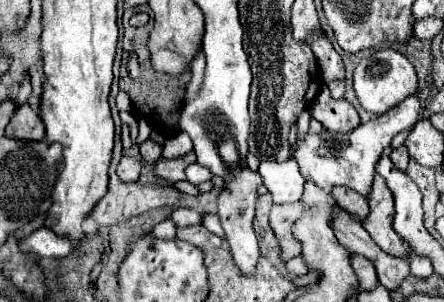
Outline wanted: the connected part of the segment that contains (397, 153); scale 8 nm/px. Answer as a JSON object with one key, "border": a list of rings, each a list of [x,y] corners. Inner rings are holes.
{"border":[[[401,145],[399,149],[395,149],[395,151],[391,151],[391,161],[393,161],[393,165],[399,169],[399,171],[405,171],[407,169],[407,163],[409,163],[409,153],[407,153],[407,149],[405,149],[405,145]]]}

